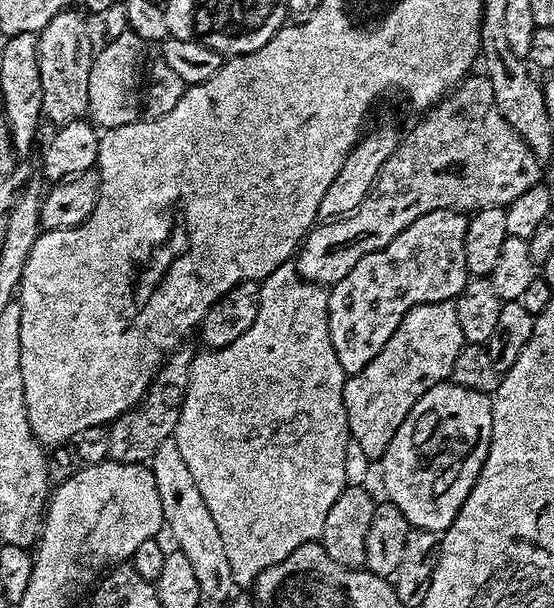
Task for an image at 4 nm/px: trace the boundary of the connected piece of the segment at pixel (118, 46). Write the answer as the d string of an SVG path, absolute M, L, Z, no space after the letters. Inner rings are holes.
M131 29L123 31L119 36L108 39L106 46L96 51L91 64L91 77L87 84L87 100L89 101L88 117L102 131L114 130L120 126L126 126L138 121L139 115L143 110L143 66L141 61L145 58L146 47L141 38Z

